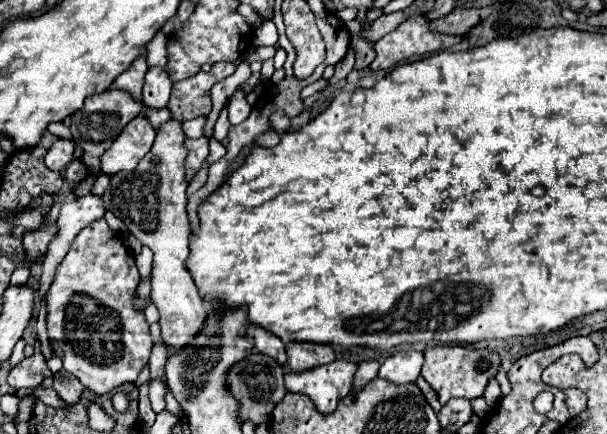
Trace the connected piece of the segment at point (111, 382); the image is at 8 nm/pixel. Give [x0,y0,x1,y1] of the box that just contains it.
[47,218,151,394]

